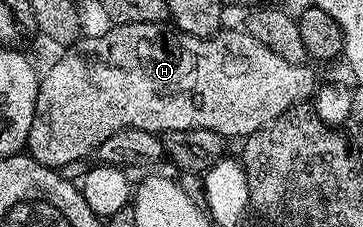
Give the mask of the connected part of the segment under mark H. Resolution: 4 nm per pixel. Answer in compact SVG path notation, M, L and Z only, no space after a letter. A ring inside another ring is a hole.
M122 23L109 26L109 28L105 35L96 35L93 39L87 39L87 37L77 39L75 43L71 44L70 49L65 50L68 51L65 55L58 56L49 65L48 72L45 75L43 72L39 76L40 88L36 98L36 116L30 125L30 133L26 144L27 154L31 155L34 161L38 161L47 167L65 169L64 167L70 166L71 163L86 158L88 154L91 156L111 134L128 128L153 133L206 129L223 135L225 140L232 141L236 138L239 140L241 137L247 137L253 135L256 131L260 131L269 123L280 118L281 115L288 114L297 105L303 104L300 103L303 99L311 100L318 87L318 78L316 79L315 73L308 68L308 65L291 63L285 61L283 57L278 57L278 53L266 49L266 45L262 45L262 41L258 41L247 29L240 29L240 31L221 29L215 35L210 36L209 39L203 39L202 37L194 37L185 31L178 31L175 26L165 25L164 23Z

